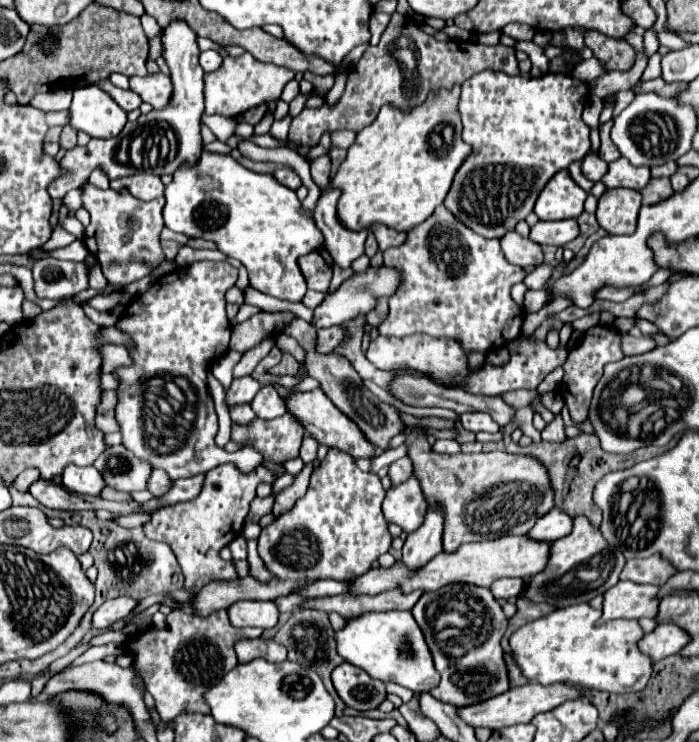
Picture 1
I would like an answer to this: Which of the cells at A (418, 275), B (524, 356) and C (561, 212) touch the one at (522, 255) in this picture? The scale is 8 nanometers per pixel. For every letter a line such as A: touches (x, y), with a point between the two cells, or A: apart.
A: touches (505, 256)
B: apart
C: apart

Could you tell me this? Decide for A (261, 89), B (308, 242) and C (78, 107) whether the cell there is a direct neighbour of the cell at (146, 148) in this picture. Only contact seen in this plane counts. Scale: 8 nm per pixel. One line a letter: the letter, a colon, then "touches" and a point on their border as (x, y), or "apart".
A: touches (202, 92)
B: touches (186, 162)
C: touches (109, 137)

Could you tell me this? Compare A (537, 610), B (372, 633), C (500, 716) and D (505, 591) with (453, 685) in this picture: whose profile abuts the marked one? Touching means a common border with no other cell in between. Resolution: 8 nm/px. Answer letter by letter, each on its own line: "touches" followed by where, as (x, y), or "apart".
A: touches (503, 636)
B: touches (423, 633)
C: touches (485, 700)
D: touches (492, 593)

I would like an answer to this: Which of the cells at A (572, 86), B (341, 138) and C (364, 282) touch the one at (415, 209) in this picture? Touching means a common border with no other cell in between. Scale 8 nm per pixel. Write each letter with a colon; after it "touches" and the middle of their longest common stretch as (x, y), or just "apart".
A: touches (462, 140)
B: touches (353, 140)
C: apart

